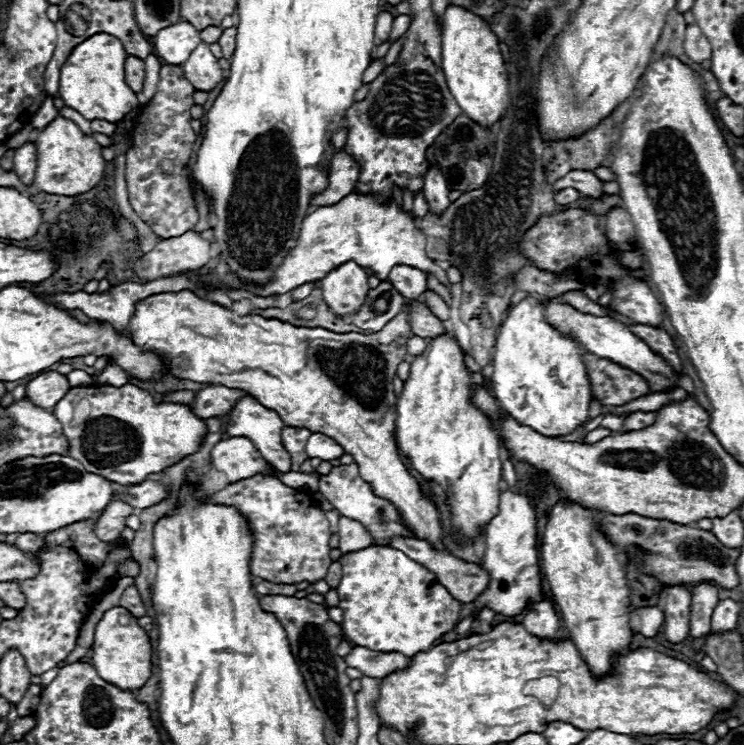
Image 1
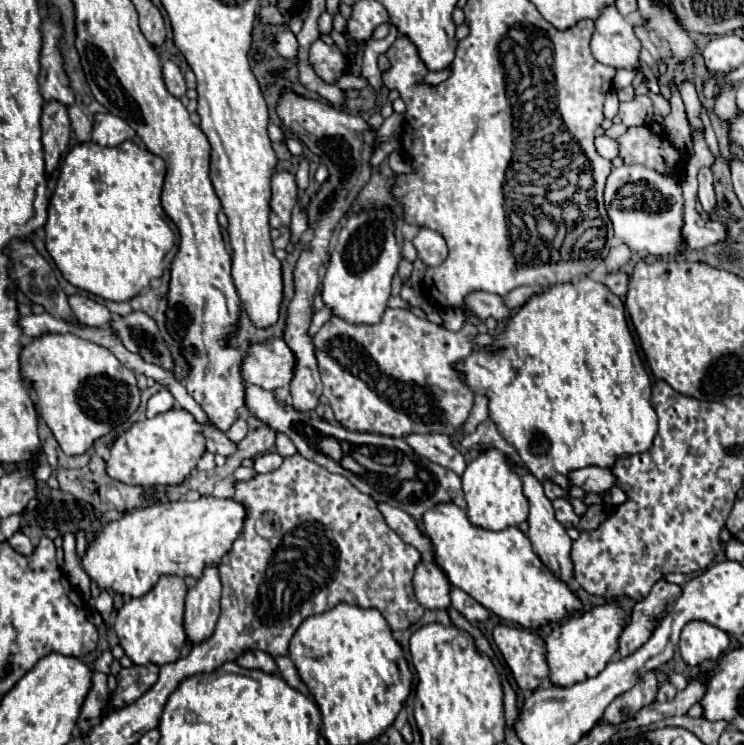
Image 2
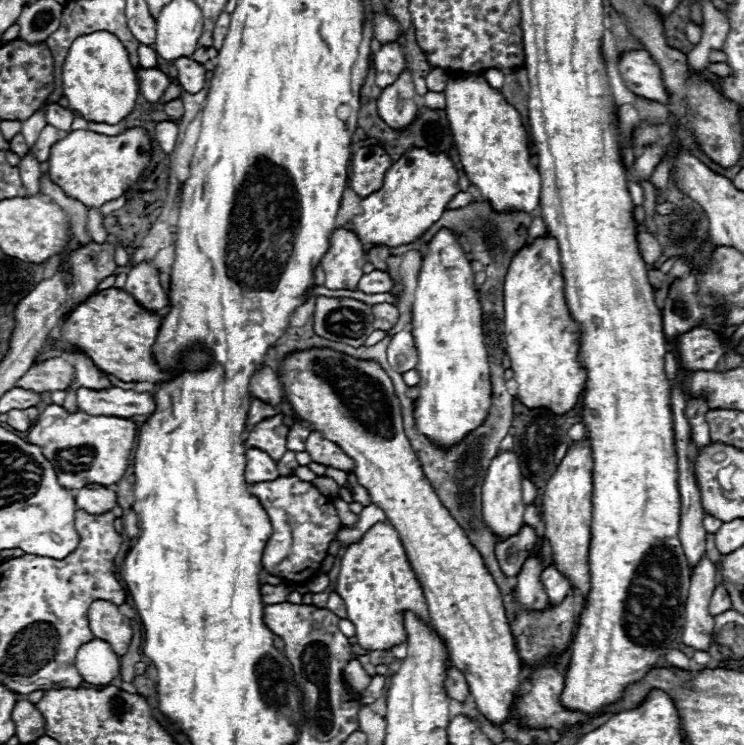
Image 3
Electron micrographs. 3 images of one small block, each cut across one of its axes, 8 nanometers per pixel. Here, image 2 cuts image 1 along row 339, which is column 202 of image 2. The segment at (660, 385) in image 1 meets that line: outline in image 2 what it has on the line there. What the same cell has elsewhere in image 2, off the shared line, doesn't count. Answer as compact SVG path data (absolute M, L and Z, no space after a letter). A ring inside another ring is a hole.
M206 566L202 578L186 594L184 630L194 644L206 640L216 626L220 616L220 590L218 566Z

